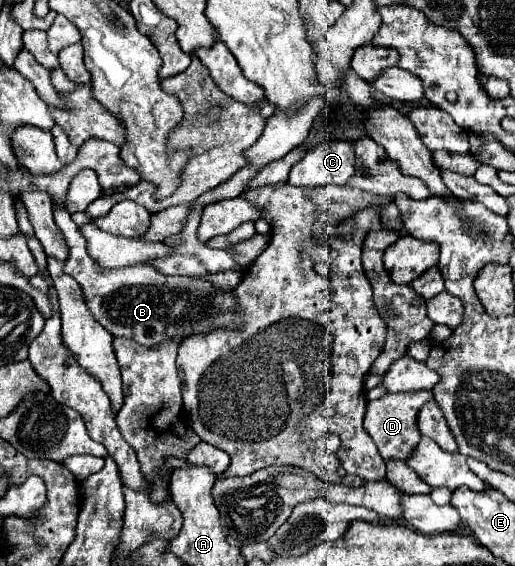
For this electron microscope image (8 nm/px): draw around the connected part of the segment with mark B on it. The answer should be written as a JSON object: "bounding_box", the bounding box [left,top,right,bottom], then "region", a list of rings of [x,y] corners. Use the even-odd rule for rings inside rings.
{"bounding_box":[54,203,236,347],"region":[[[56,203],[54,221],[58,227],[64,227],[64,237],[70,247],[70,257],[64,265],[64,273],[72,275],[80,283],[94,319],[114,337],[128,337],[144,347],[154,347],[174,335],[188,337],[208,333],[216,327],[232,325],[236,307],[232,291],[222,295],[220,289],[214,289],[200,277],[170,277],[144,263],[122,269],[106,269],[104,273],[100,273],[100,265],[88,255],[86,241],[80,235],[78,225],[70,219],[70,213],[64,207],[56,207]]]}

